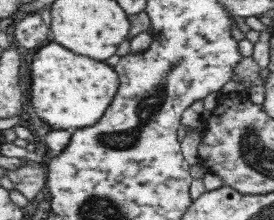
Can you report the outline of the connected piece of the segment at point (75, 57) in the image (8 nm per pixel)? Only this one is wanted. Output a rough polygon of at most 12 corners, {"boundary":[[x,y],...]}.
{"boundary":[[53,41],[31,61],[31,103],[56,130],[99,121],[114,67]]}

